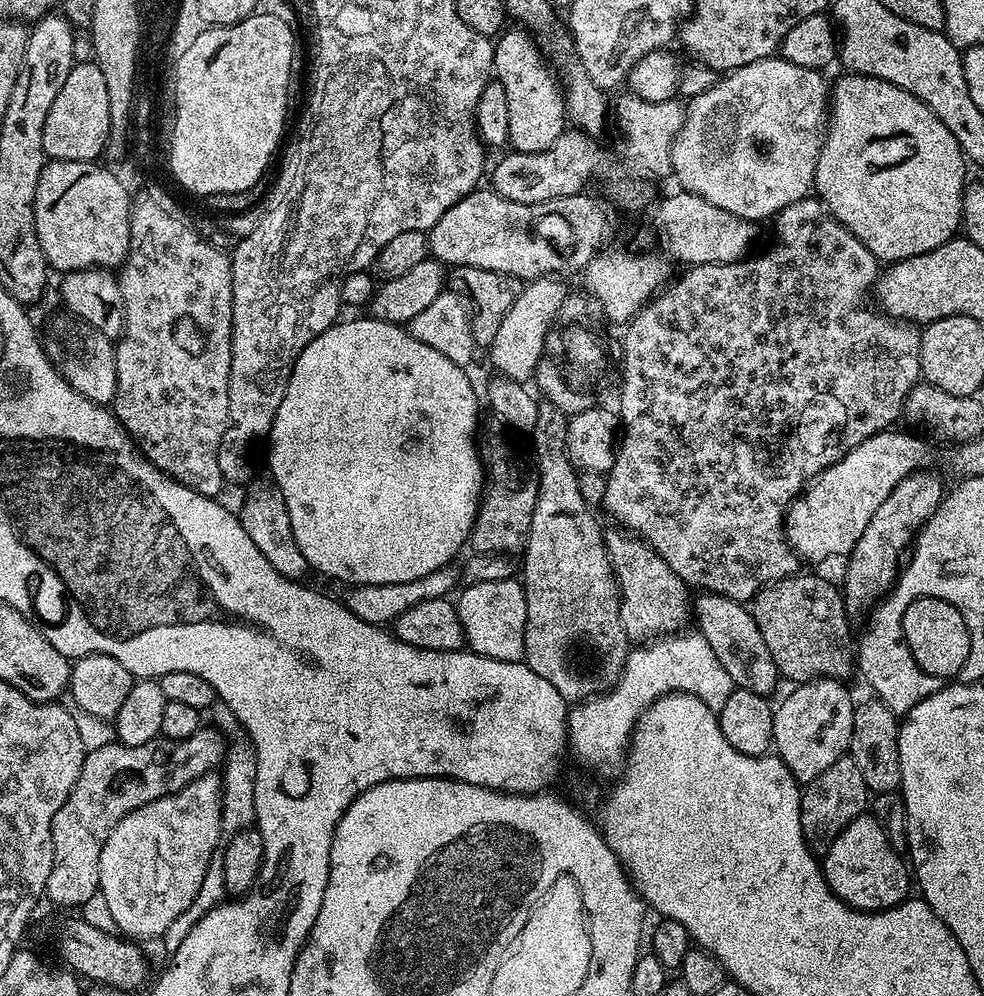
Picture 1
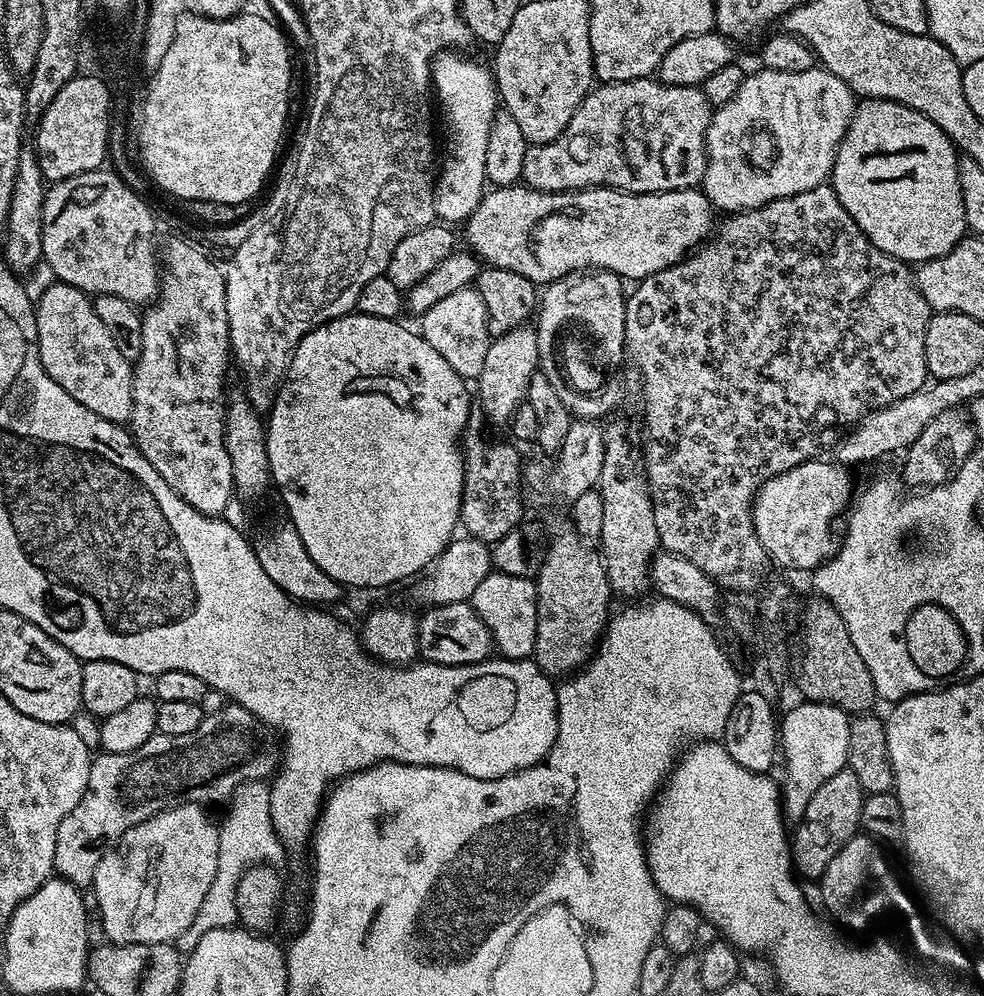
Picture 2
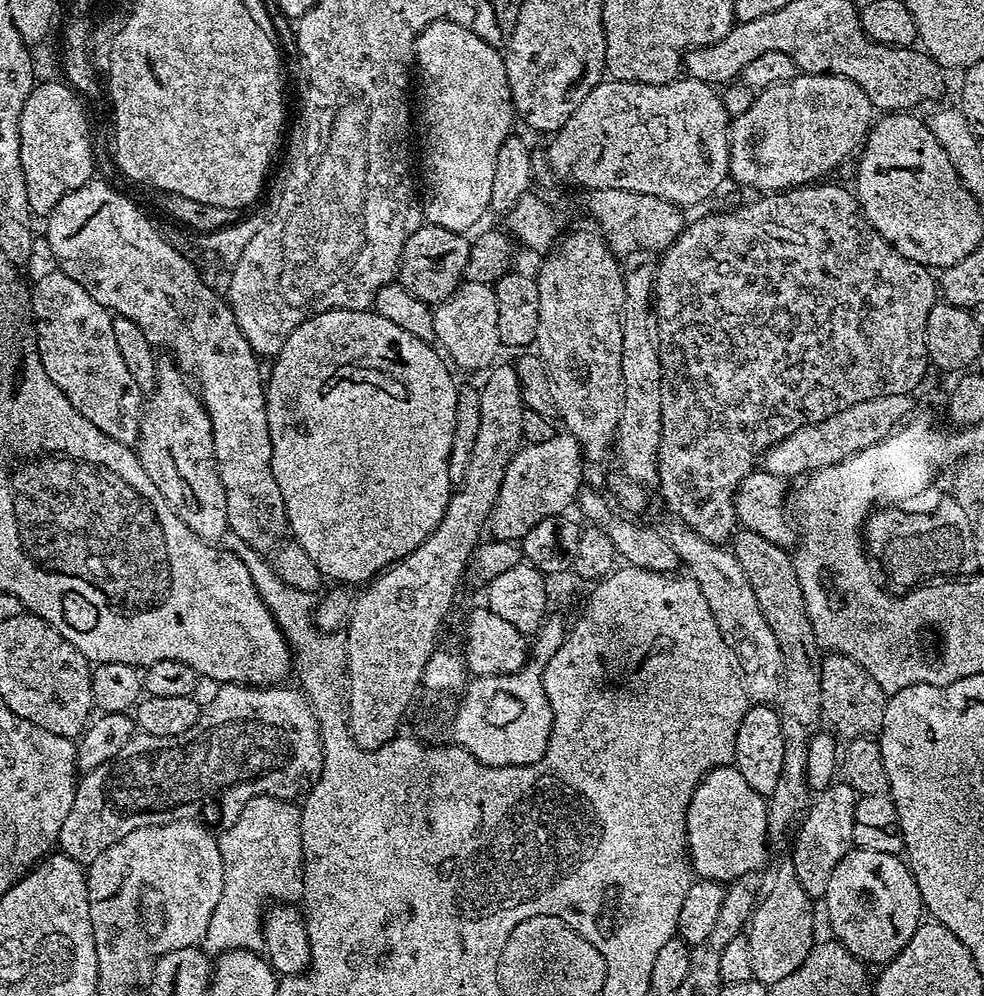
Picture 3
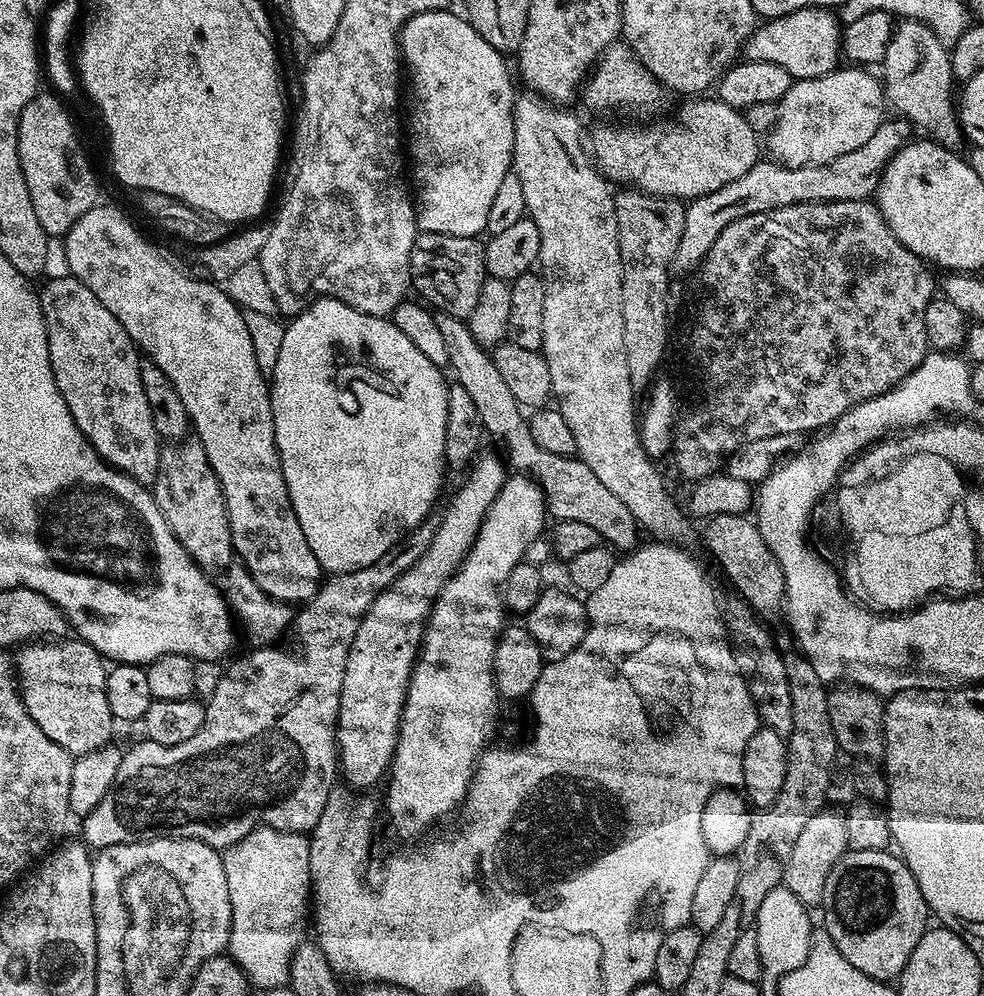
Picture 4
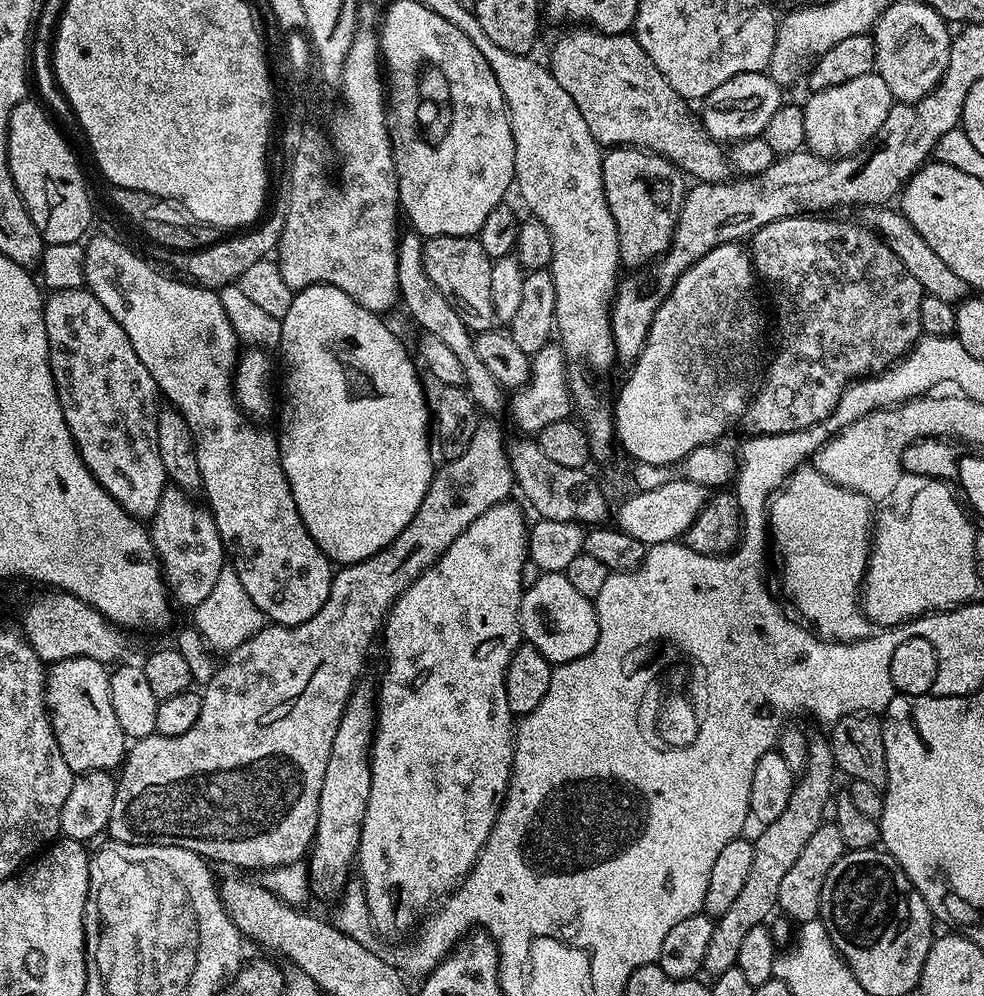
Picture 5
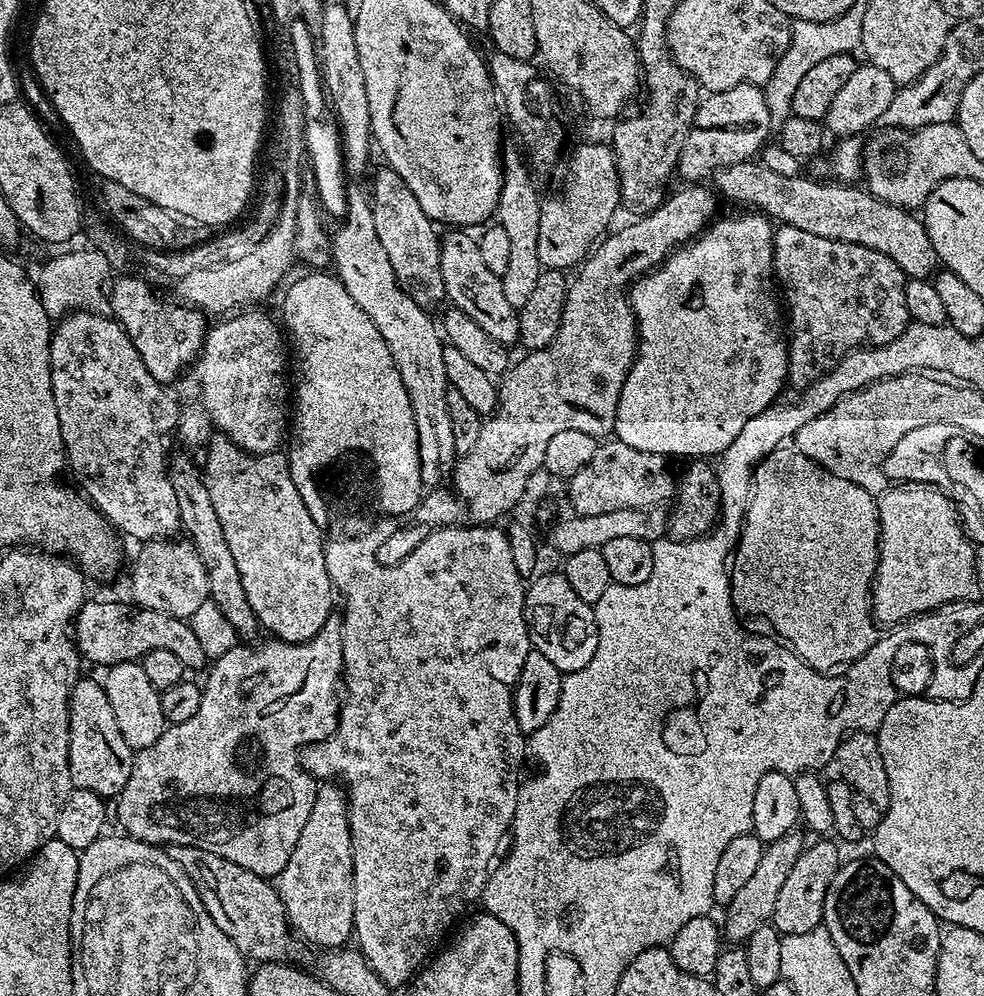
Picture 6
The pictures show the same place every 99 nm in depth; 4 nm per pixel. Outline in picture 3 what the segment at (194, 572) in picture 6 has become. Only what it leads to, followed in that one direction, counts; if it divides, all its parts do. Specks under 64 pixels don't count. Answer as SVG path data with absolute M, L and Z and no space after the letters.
M165 367L156 384L156 391L147 401L144 418L140 423L138 455L142 470L150 482L162 490L162 498L178 514L182 522L198 538L220 542L229 535L226 490L220 477L220 464L214 454L214 432L210 414L199 391L180 384L181 373L175 367Z

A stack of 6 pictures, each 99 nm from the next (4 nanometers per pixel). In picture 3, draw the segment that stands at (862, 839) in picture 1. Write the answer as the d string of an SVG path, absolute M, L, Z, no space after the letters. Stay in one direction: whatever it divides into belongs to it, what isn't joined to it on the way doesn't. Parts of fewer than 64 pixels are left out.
M853 847L834 866L822 904L828 911L831 935L865 965L883 966L914 938L922 923L920 891L912 870L900 856Z

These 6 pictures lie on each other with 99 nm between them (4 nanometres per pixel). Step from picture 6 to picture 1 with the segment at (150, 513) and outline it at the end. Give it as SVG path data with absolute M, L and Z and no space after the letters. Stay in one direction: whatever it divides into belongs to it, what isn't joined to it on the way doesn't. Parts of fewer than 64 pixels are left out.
M63 314L52 324L52 337L46 340L46 351L49 360L55 364L60 375L78 394L90 398L96 404L108 406L115 401L118 386L116 369L116 349L113 341L86 322L77 320L71 315Z

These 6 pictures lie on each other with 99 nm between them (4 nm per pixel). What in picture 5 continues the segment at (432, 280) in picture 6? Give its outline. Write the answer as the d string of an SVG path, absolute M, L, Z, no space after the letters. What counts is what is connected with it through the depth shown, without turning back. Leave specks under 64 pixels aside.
M408 230L408 233L399 237L396 253L398 254L398 293L399 303L404 304L406 311L412 315L414 323L420 327L420 330L434 334L445 346L450 346L450 350L458 362L462 362L462 374L464 375L463 387L467 388L470 398L476 403L477 409L484 414L496 414L492 412L505 411L506 408L506 389L497 382L494 374L486 370L478 359L478 352L474 350L473 333L469 332L462 318L458 318L456 304L430 282L430 274L426 274L424 265L424 240L419 232Z

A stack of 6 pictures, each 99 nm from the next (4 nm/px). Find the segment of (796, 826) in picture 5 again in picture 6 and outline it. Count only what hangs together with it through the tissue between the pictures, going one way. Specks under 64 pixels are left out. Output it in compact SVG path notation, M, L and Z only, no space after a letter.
M800 830L790 831L782 838L775 840L774 843L765 844L764 853L761 860L758 861L758 866L754 869L753 876L742 885L738 894L734 894L734 898L730 898L730 902L723 909L722 936L725 941L736 946L743 945L744 941L750 938L750 934L754 934L754 930L758 930L758 926L771 921L774 906L778 902L778 894L786 882L786 874L790 874L794 862L798 862L798 854L802 854L805 846L806 839L804 840Z

